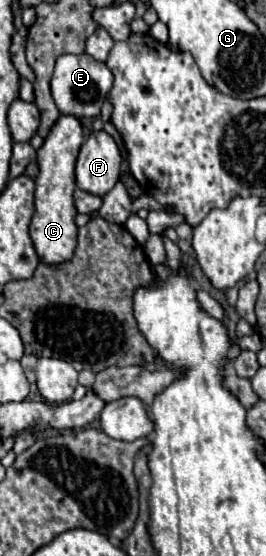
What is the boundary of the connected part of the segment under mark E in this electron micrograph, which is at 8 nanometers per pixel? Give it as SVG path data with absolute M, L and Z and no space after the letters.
M88 53L62 55L56 61L56 69L54 69L50 85L52 85L52 97L62 115L72 115L78 119L98 117L102 103L106 101L106 97L112 89L112 71L108 69L106 63L88 57Z

